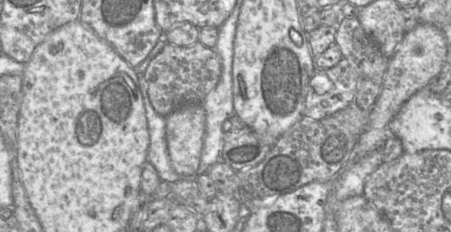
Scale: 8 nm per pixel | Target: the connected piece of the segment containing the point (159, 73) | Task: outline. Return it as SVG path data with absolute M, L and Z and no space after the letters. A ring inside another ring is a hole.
M200 42L186 47L166 43L150 61L144 78L152 107L165 118L183 105L201 103L218 84L221 74L221 60L214 48L208 48Z

